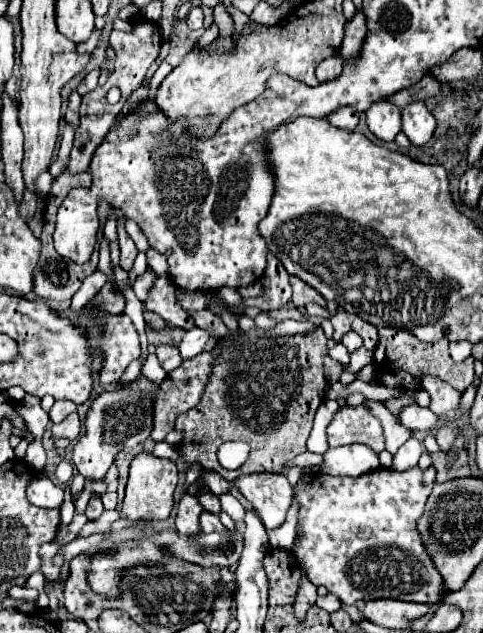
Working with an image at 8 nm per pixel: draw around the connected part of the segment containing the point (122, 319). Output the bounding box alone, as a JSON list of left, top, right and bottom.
[99,314,141,386]

